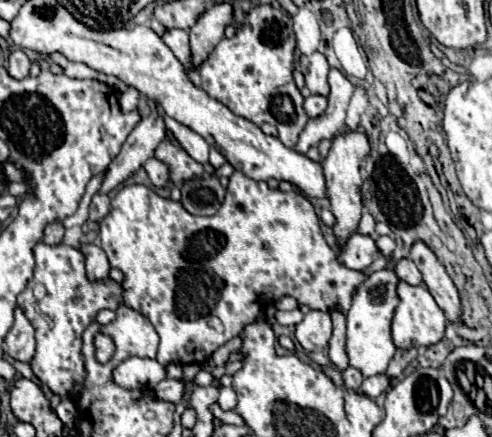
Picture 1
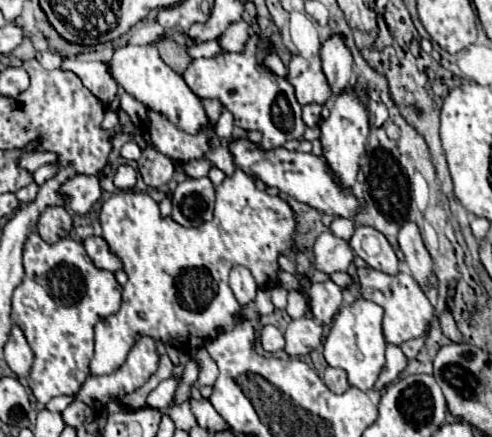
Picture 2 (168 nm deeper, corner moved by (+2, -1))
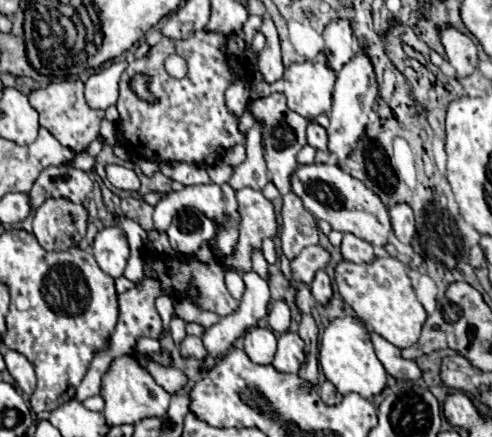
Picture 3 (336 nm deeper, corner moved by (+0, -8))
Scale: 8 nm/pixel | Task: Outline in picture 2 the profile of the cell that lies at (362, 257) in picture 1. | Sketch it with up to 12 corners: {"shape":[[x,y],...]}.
{"shape":[[324,231],[314,243],[314,267],[348,271],[350,243]]}

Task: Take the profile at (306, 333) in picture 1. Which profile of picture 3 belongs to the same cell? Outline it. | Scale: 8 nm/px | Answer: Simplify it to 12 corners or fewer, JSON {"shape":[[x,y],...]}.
{"shape":[[286,332],[278,338],[272,366],[296,374],[304,362],[304,342]]}

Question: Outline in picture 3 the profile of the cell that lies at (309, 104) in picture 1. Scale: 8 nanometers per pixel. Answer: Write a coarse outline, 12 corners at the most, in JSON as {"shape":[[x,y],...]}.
{"shape":[[308,124],[308,144],[316,150],[328,150],[326,130],[316,124]]}

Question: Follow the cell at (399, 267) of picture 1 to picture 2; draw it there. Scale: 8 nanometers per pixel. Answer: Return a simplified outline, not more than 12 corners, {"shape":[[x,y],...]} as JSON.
{"shape":[[356,227],[354,253],[372,269],[400,273],[392,245],[374,227]]}

